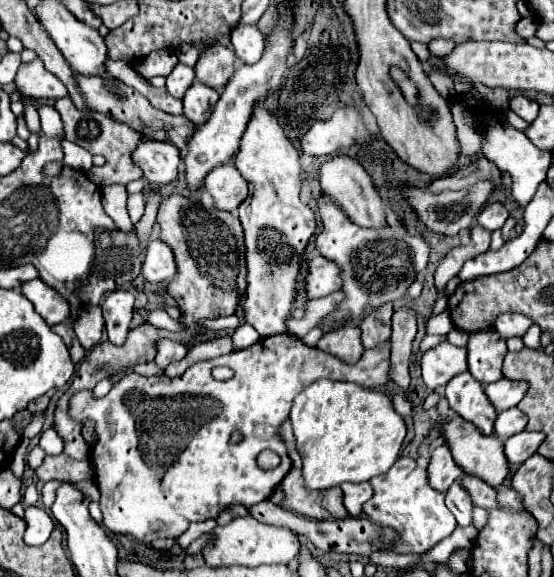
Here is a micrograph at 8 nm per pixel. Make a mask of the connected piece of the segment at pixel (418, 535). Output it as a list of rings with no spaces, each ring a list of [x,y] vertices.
[[[400,457],[390,473],[374,477],[370,483],[374,485],[374,497],[364,505],[364,515],[378,525],[394,527],[400,533],[394,547],[396,553],[424,553],[456,529],[454,515],[446,507],[444,495],[428,485],[426,469],[418,461]]]

